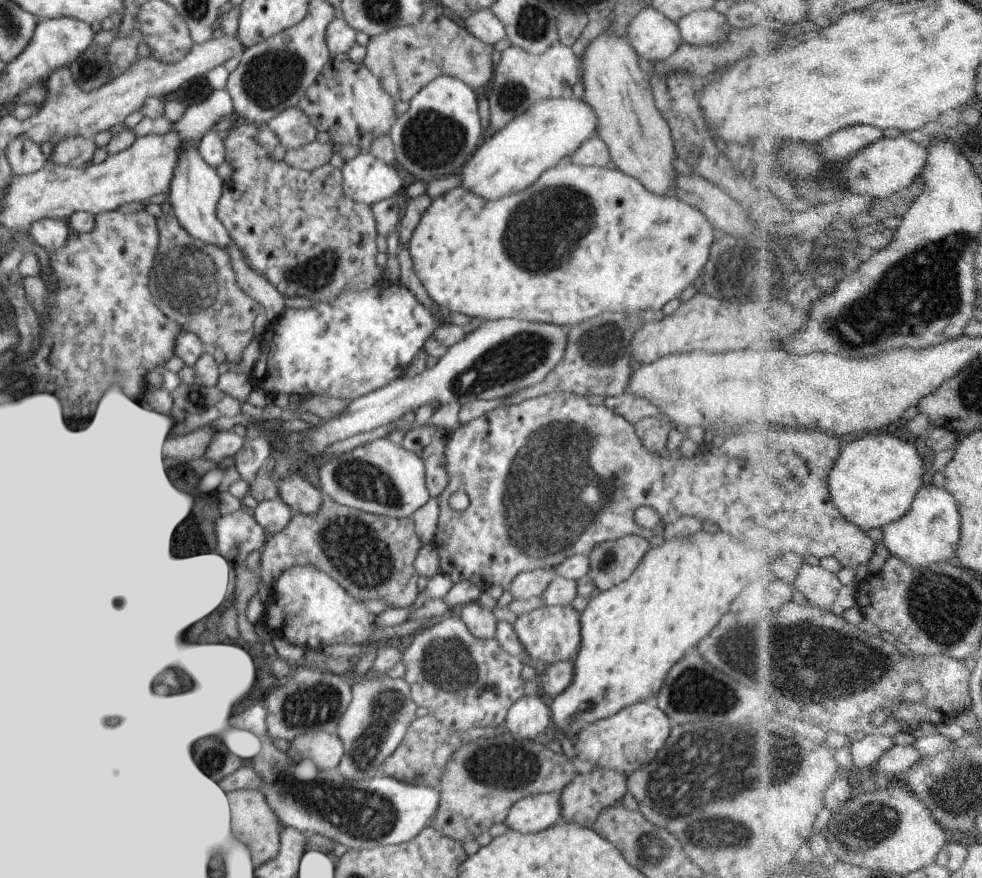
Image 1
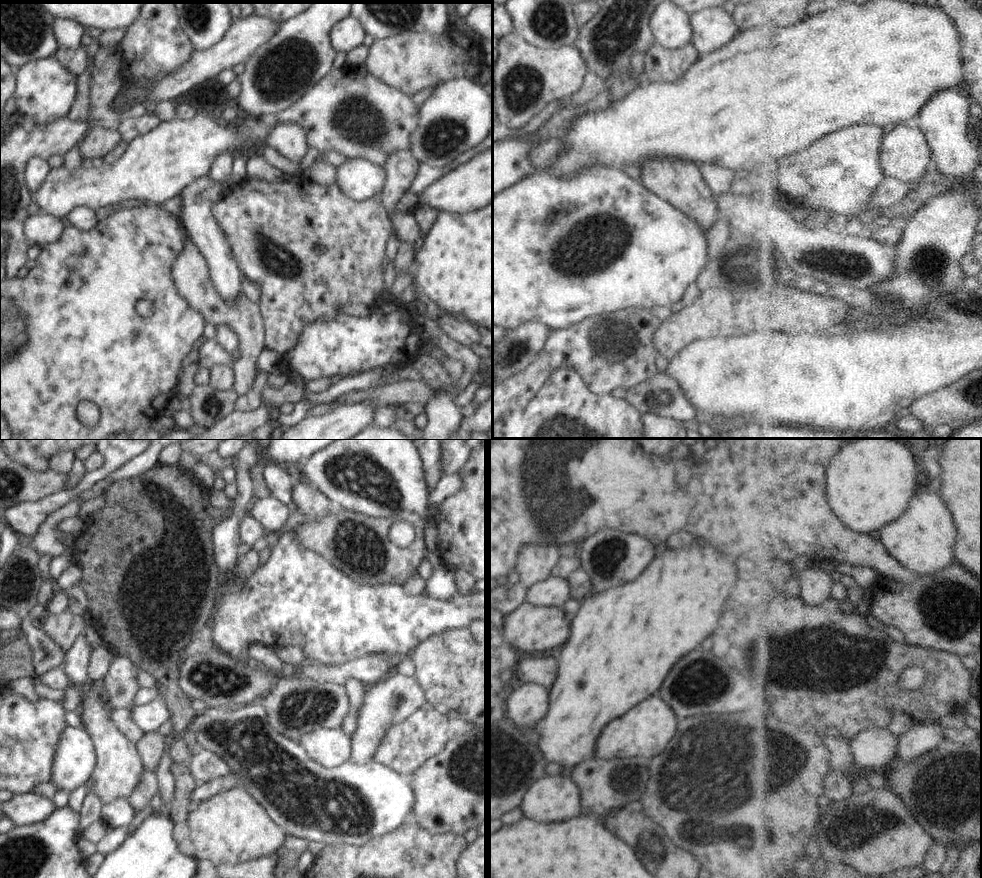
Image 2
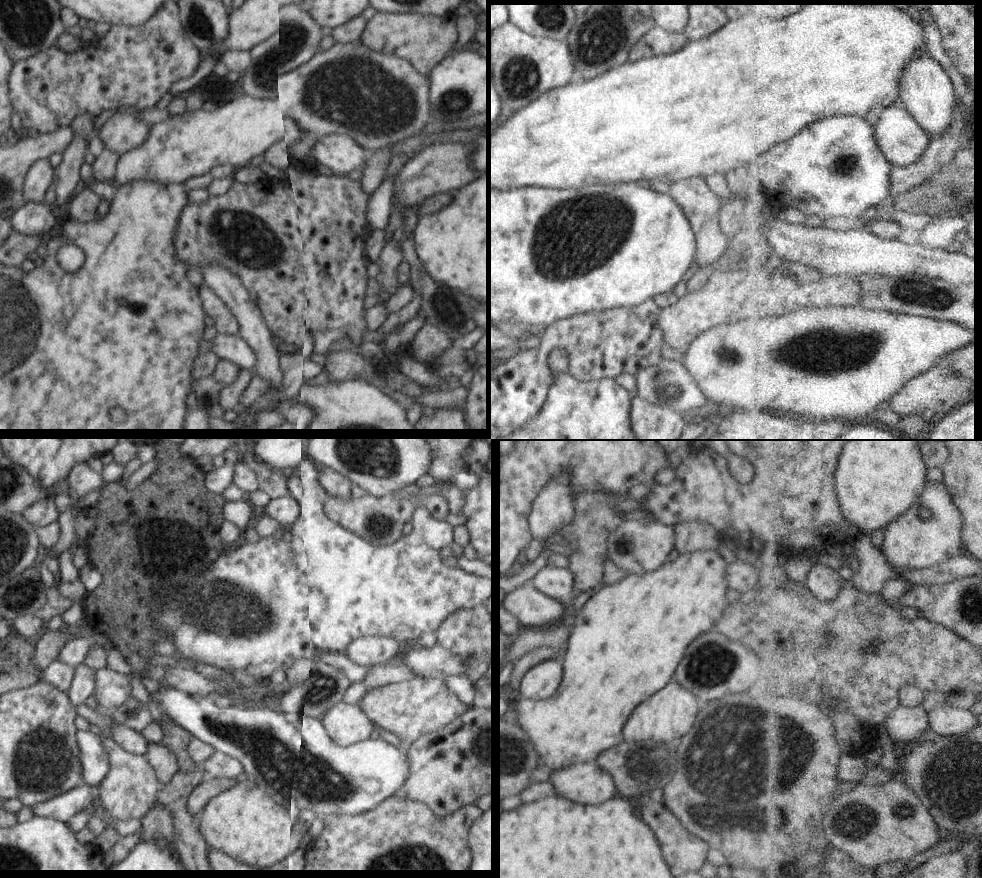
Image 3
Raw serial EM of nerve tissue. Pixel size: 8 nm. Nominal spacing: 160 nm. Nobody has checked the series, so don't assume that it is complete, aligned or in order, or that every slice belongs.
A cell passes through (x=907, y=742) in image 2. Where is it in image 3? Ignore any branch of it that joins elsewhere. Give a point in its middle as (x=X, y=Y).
(x=945, y=721)

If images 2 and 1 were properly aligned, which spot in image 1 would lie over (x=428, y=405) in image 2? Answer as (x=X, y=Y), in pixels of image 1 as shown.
(x=428, y=402)

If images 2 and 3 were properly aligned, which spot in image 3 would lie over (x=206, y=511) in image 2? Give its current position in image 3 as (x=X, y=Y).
(x=214, y=512)

